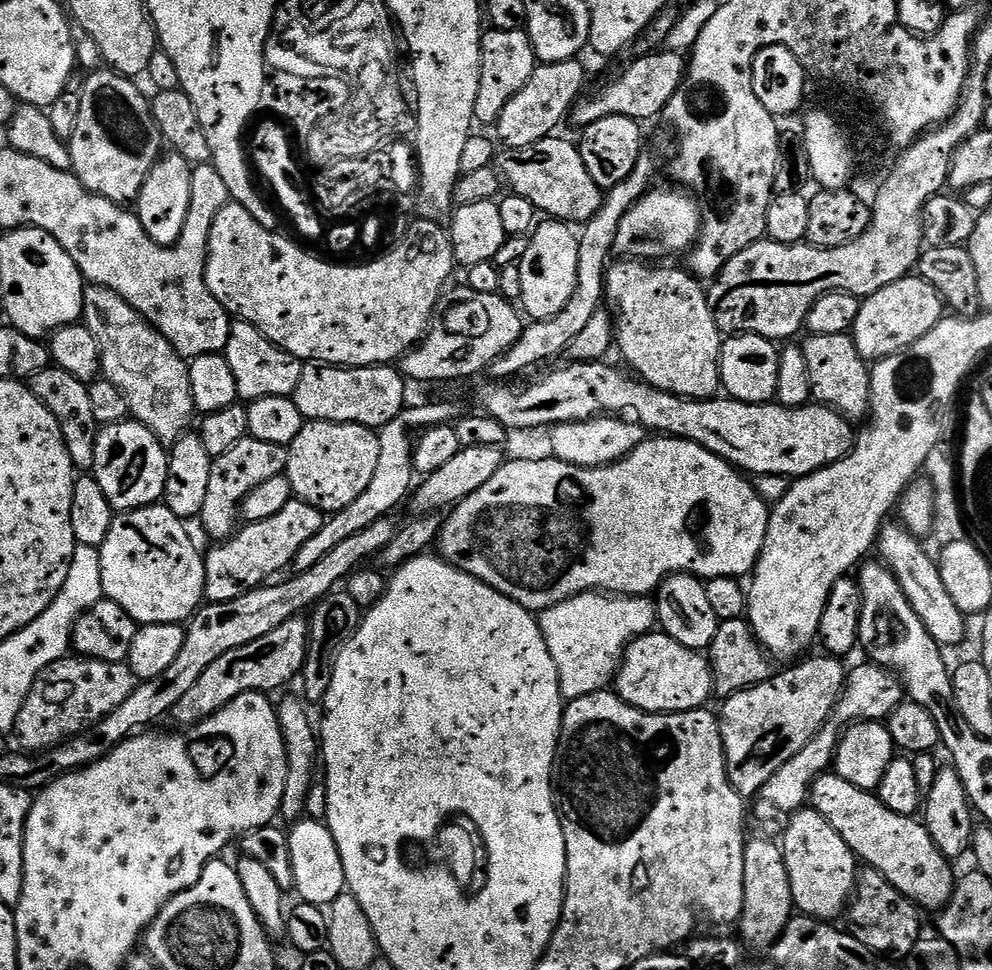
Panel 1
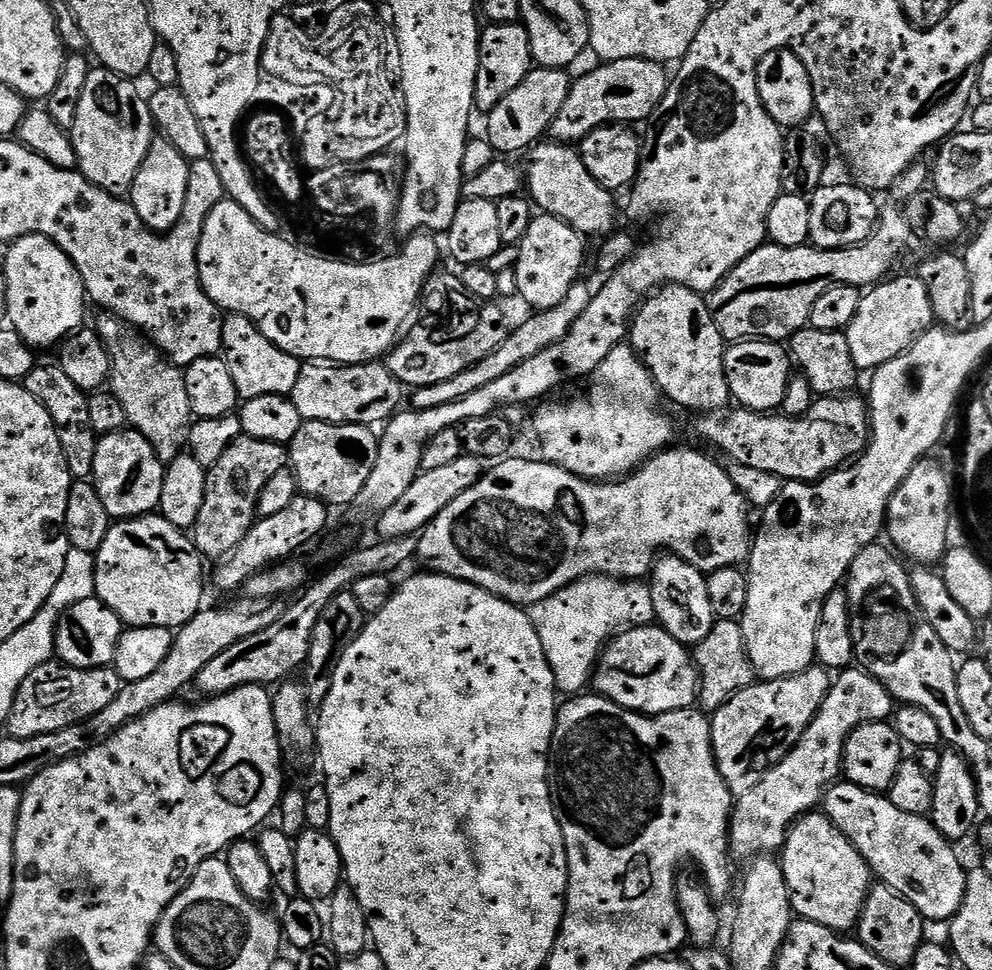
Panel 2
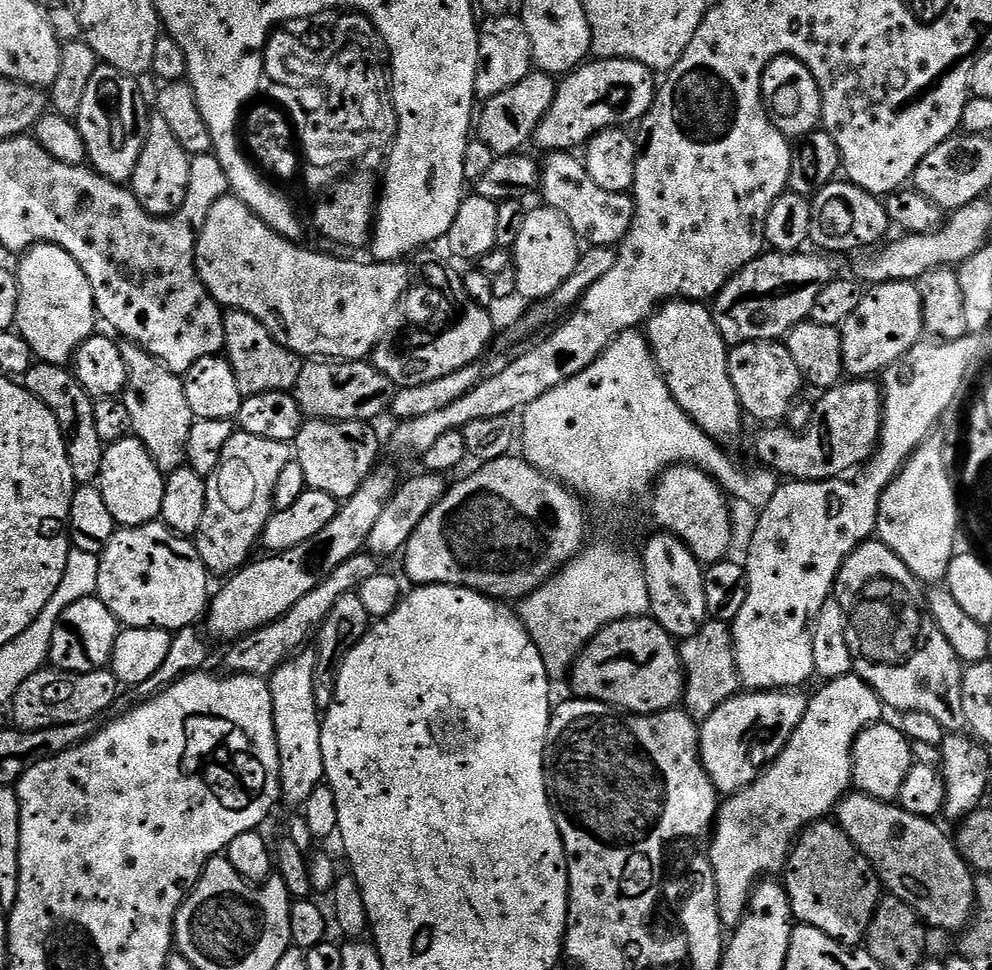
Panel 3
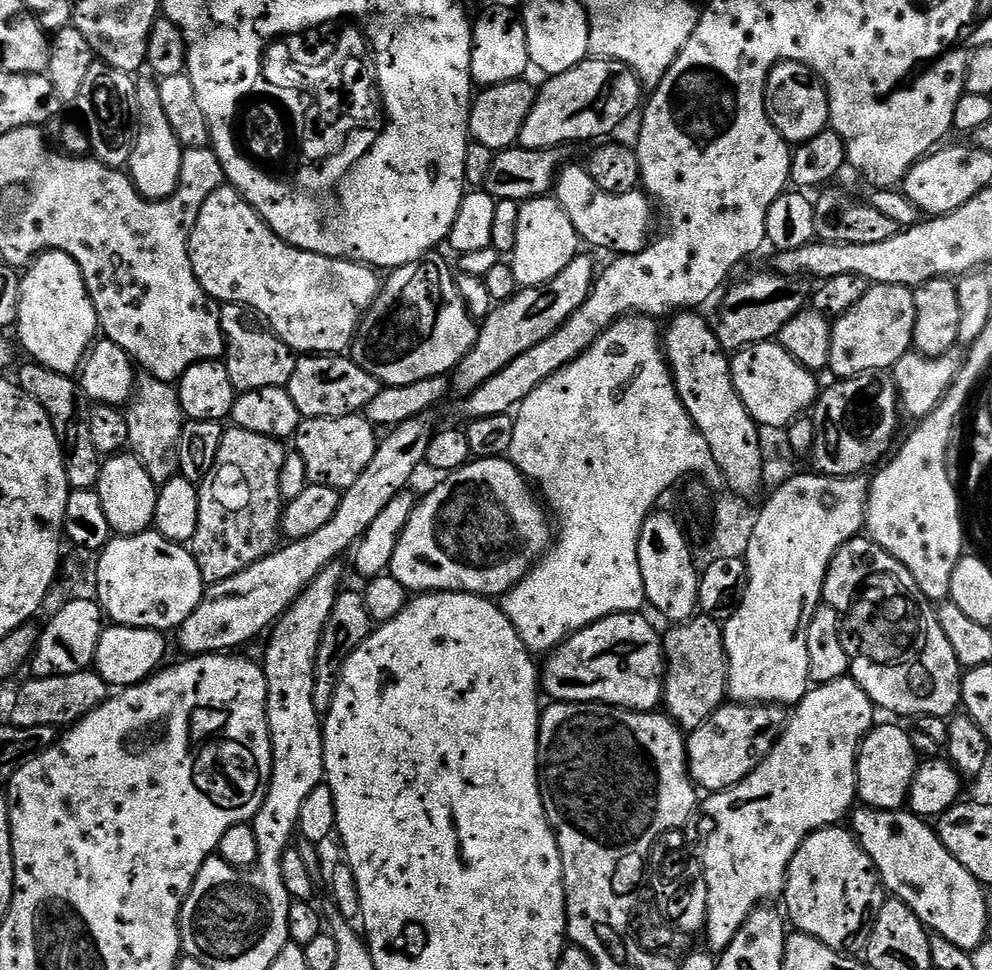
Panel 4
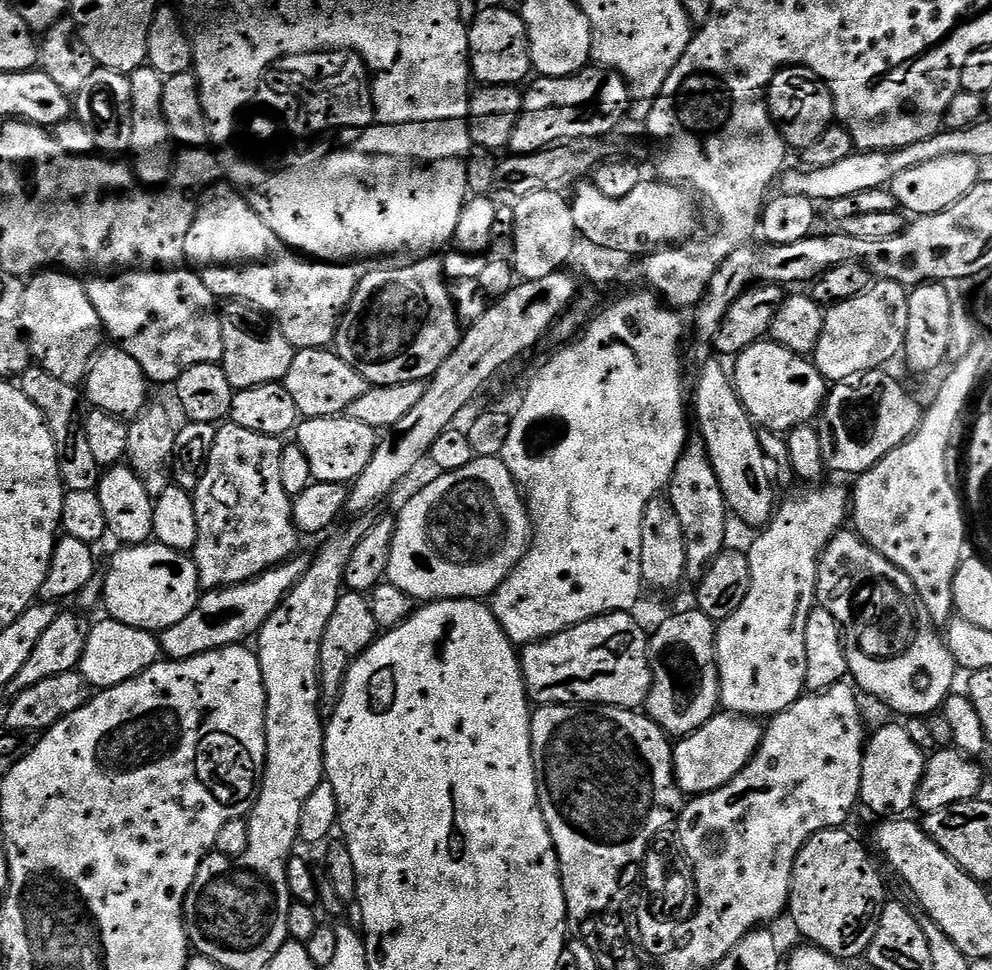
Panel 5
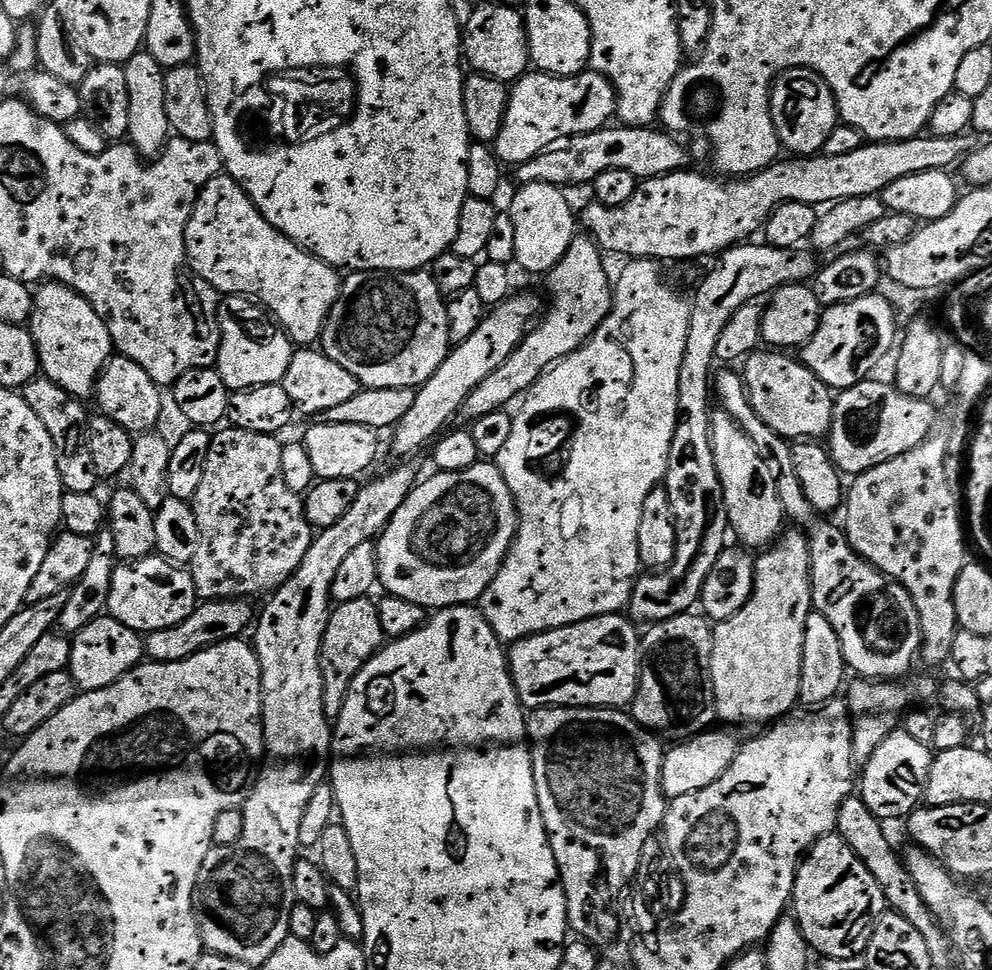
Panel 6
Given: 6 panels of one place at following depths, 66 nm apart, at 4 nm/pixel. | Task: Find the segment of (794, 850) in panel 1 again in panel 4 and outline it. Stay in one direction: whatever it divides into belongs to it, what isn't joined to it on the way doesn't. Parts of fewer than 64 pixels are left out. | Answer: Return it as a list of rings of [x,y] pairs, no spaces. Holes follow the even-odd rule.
[[[844,826],[819,828],[806,838],[806,842],[802,842],[802,846],[798,846],[798,854],[794,854],[788,867],[788,877],[782,893],[782,901],[788,907],[787,919],[795,931],[805,932],[810,938],[830,946],[830,950],[849,954],[860,954],[867,949],[878,910],[882,910],[885,899],[886,889],[870,854],[862,850],[856,837]]]

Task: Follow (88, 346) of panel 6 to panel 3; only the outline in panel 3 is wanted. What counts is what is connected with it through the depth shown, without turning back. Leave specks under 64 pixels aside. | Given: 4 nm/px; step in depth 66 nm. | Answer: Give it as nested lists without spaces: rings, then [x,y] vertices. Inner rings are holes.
[[[35,244],[33,248],[29,248],[27,252],[19,257],[20,268],[15,269],[16,274],[16,322],[15,331],[19,332],[20,337],[30,346],[33,357],[37,361],[46,364],[63,364],[67,365],[73,359],[78,350],[78,346],[82,346],[82,342],[86,342],[86,338],[90,338],[97,331],[98,317],[96,314],[96,303],[94,302],[94,294],[90,290],[90,282],[86,282],[86,274],[82,274],[82,266],[78,266],[78,262],[74,262],[74,258],[70,258],[70,254],[66,254],[66,250],[62,250],[53,244]]]

